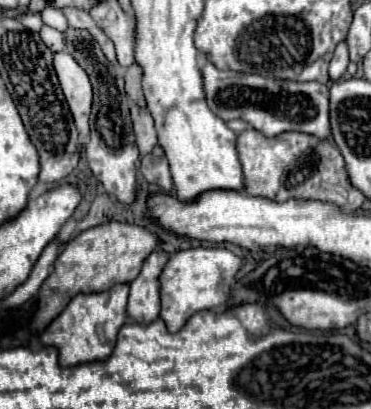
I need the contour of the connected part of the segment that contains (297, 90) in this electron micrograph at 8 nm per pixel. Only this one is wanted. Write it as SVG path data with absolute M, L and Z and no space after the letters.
M212 63L202 67L204 91L210 109L224 121L242 119L266 137L282 131L302 131L326 139L330 135L328 123L328 85L268 79L262 75L248 75L236 71L220 71Z

